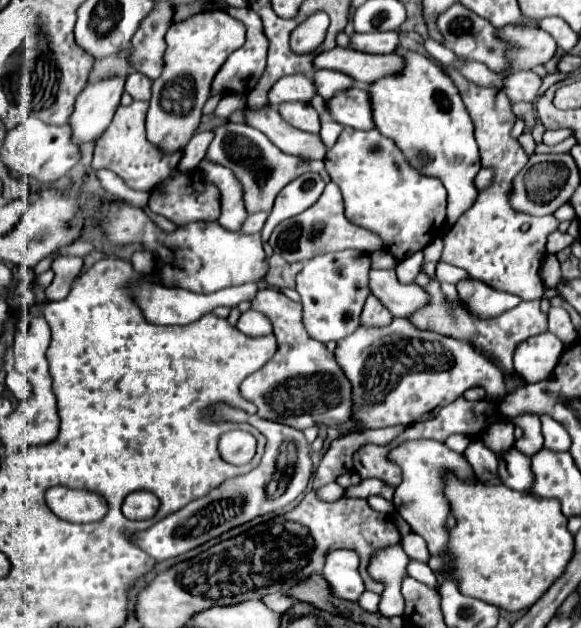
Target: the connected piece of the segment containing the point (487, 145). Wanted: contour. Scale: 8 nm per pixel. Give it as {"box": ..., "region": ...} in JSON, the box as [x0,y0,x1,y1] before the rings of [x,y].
{"box":[442,67,558,299],"region":[[[444,67],[460,89],[462,101],[474,121],[476,141],[480,147],[482,167],[494,169],[494,185],[484,189],[476,203],[454,223],[450,233],[444,237],[442,261],[464,269],[470,277],[478,277],[494,289],[506,289],[508,293],[518,293],[522,299],[540,299],[544,295],[544,285],[540,279],[540,261],[546,253],[546,237],[558,229],[558,219],[554,215],[532,217],[528,213],[516,215],[510,205],[512,181],[524,169],[528,157],[518,141],[510,137],[516,123],[512,113],[512,103],[502,89],[486,89],[464,79],[456,69]]]}

